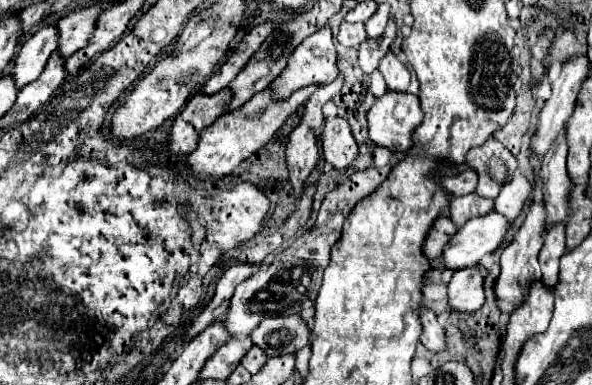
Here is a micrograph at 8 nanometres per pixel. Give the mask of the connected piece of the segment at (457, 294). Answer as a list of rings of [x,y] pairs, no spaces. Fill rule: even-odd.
[[[481,266],[455,270],[455,274],[447,286],[449,288],[449,306],[459,312],[479,310],[485,302],[485,296],[483,296],[485,276],[487,276],[487,270]]]

